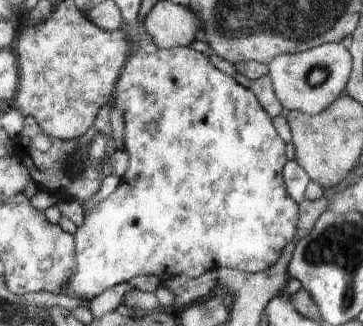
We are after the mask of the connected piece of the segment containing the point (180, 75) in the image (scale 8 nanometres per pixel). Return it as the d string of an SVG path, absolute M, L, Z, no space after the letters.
M150 42L146 46L134 49L126 61L116 81L113 103L123 113L123 148L128 153L129 165L116 190L85 215L83 225L77 228L76 234L73 234L76 267L69 282L69 290L64 293L70 297L90 300L110 286L128 282L135 276L157 276L164 282L169 278L179 276L196 278L206 271L220 267L230 267L249 273L268 270L268 267L280 258L283 248L288 243L292 243L296 236L299 206L288 195L282 178L283 166L288 161L285 142L278 136L273 119L262 108L250 88L244 88L234 80L234 77L216 69L209 61L209 57L205 57L191 47L161 49Z

